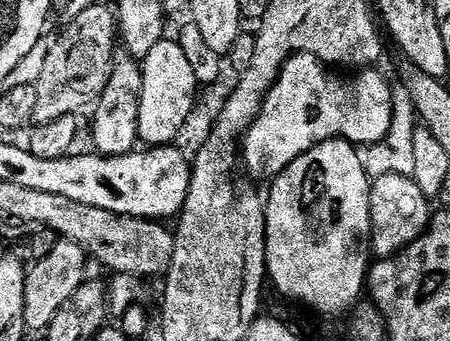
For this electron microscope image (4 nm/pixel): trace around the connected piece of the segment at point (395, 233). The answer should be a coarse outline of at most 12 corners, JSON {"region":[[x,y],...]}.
{"region":[[412,176],[369,190],[374,257],[398,256],[429,225],[430,197]]}

